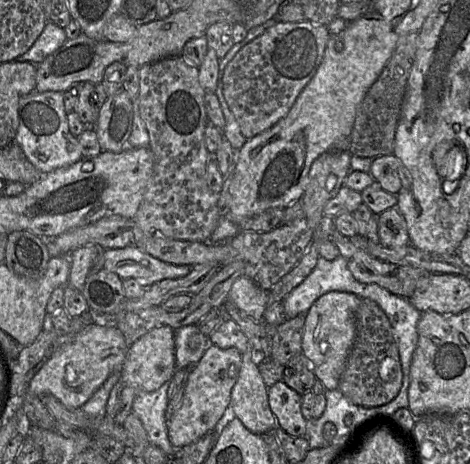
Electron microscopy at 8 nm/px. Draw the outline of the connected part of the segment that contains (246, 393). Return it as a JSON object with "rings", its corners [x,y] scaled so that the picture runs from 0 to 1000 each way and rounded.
{"rings":[[[532,750],[513,763],[513,780],[489,849],[487,894],[506,901],[540,935],[581,933],[589,912],[572,877],[570,834],[551,802],[547,765]]]}

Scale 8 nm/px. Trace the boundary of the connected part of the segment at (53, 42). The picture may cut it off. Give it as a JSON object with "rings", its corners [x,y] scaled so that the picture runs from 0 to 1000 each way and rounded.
{"rings":[[[100,45],[72,95],[32,131],[64,134],[81,140],[102,119],[130,101],[143,84],[136,60]]]}

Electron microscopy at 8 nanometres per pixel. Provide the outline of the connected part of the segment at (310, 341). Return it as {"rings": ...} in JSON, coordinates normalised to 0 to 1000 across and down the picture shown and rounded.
{"rings":[[[704,627],[679,640],[649,681],[640,761],[657,776],[666,802],[694,841],[719,838],[723,810],[755,731],[755,675],[766,642],[755,634]]]}

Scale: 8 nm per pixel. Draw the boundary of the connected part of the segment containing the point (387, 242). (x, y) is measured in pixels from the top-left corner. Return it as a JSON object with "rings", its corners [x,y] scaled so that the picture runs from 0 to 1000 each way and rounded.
{"rings":[[[845,448],[821,453],[804,466],[804,509],[819,534],[847,537],[870,526],[864,478]]]}

